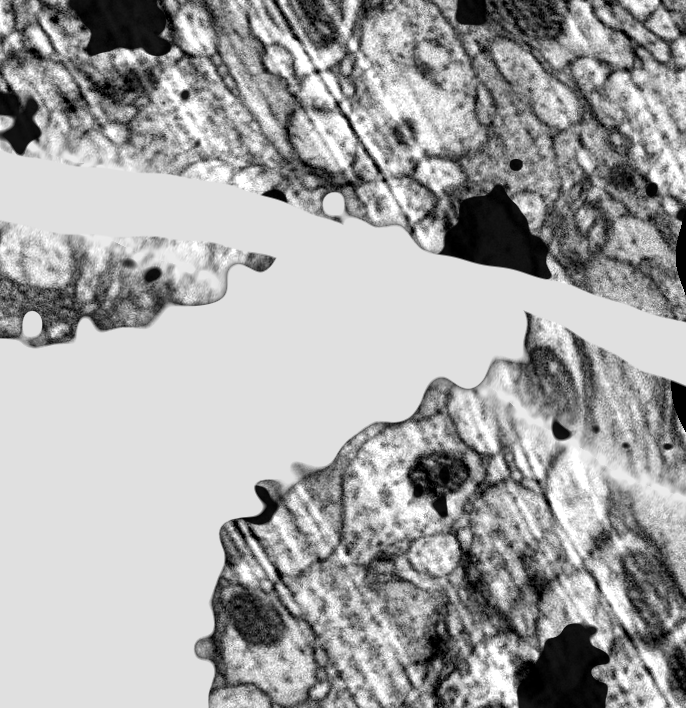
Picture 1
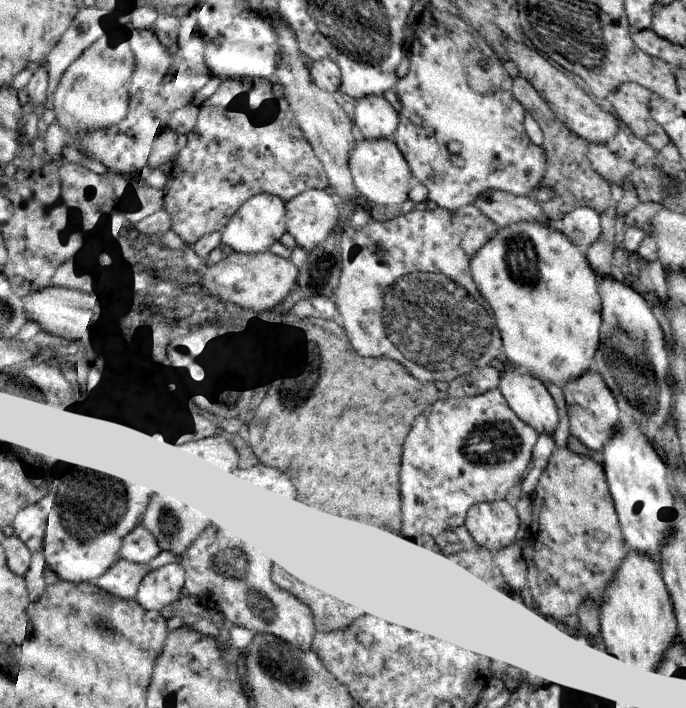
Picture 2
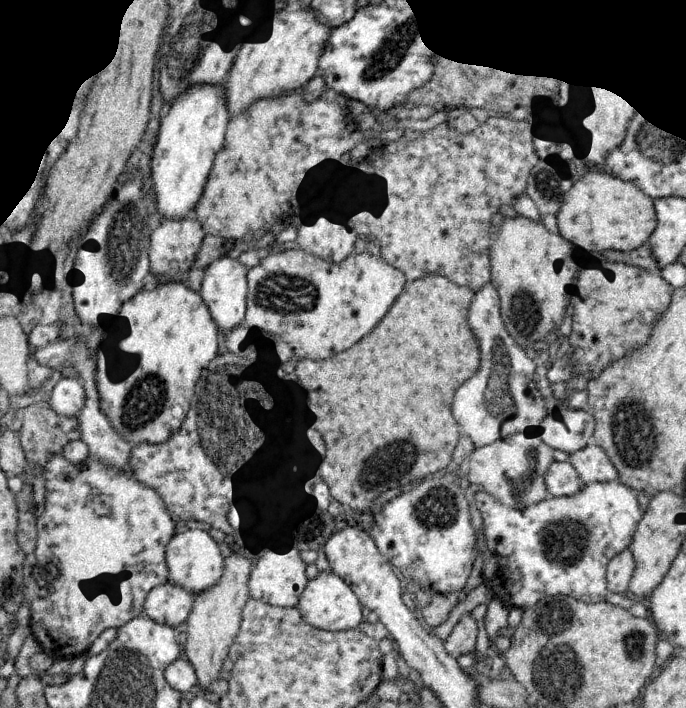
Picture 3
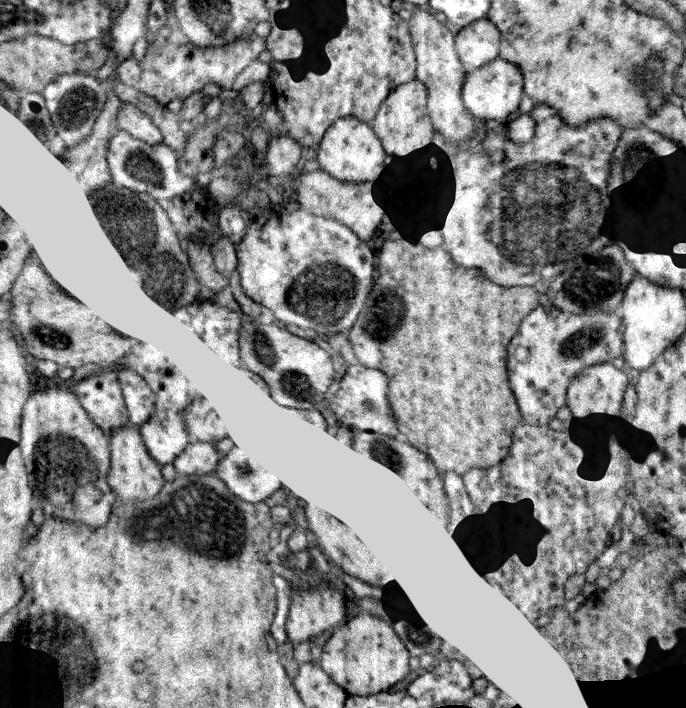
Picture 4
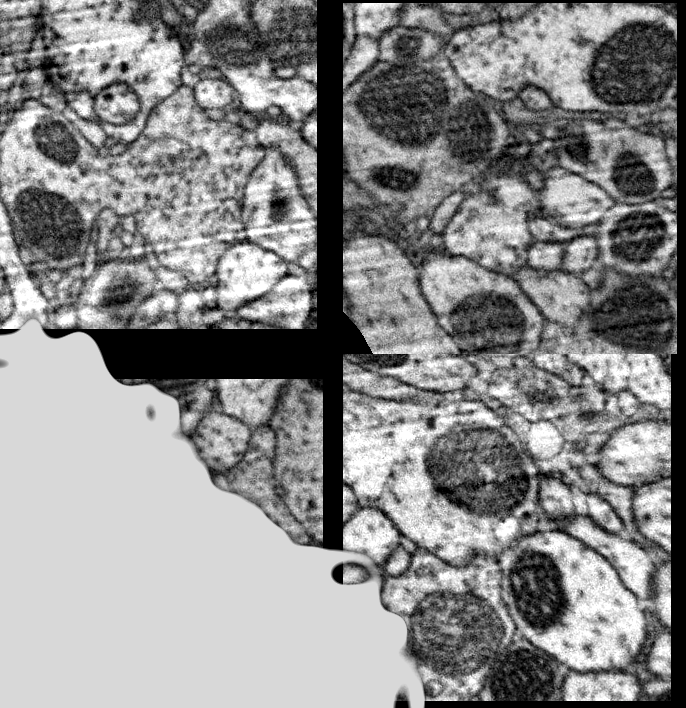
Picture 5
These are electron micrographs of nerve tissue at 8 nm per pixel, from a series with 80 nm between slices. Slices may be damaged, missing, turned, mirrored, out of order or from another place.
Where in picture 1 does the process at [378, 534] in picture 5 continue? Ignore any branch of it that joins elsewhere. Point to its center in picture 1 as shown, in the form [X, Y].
[321, 138]

